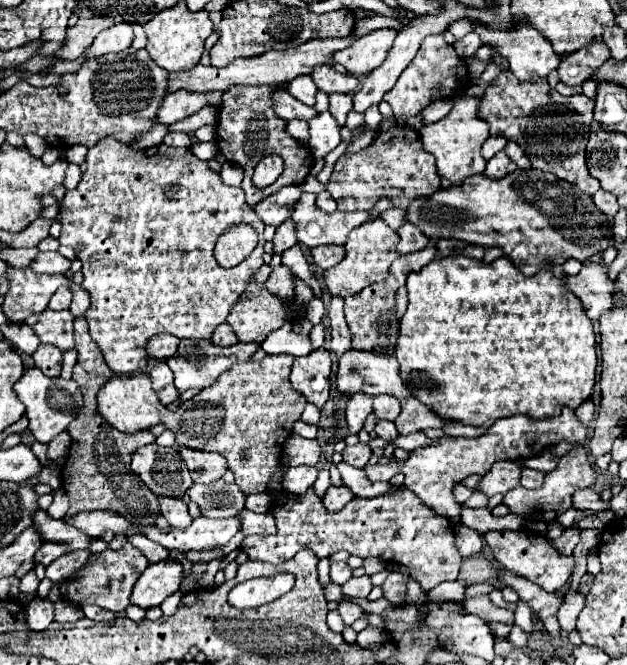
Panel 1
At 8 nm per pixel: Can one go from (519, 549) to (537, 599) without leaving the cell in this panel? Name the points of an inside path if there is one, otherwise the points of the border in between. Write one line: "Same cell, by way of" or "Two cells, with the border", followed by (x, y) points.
Two cells, with the border (499, 568), (510, 575), (517, 575), (530, 580), (544, 591), (560, 591)

